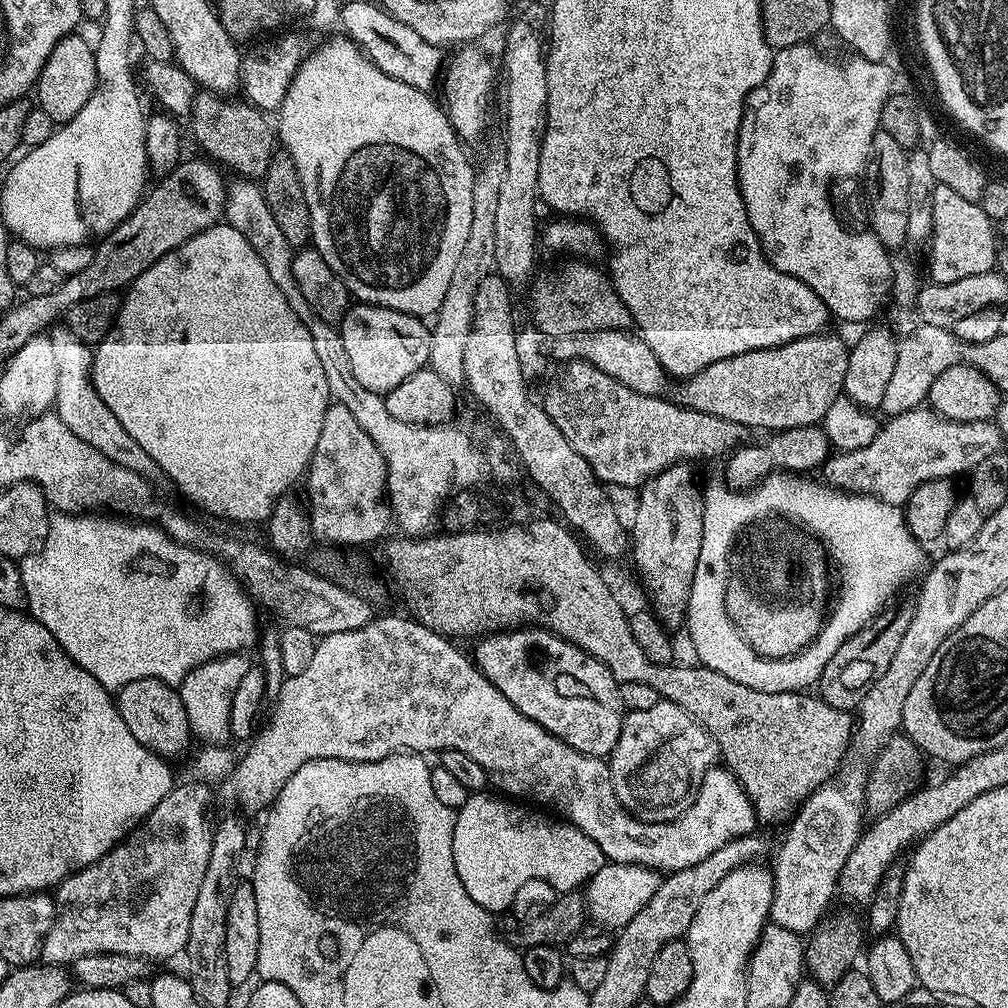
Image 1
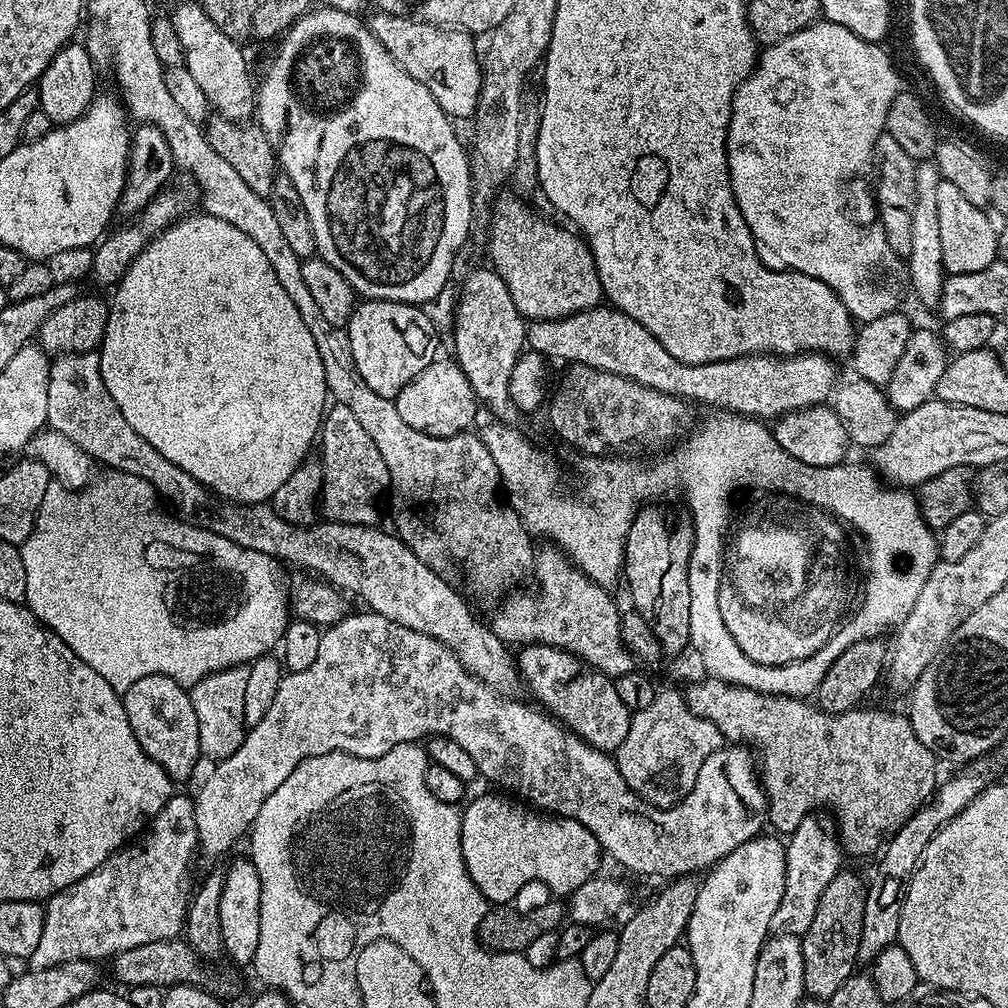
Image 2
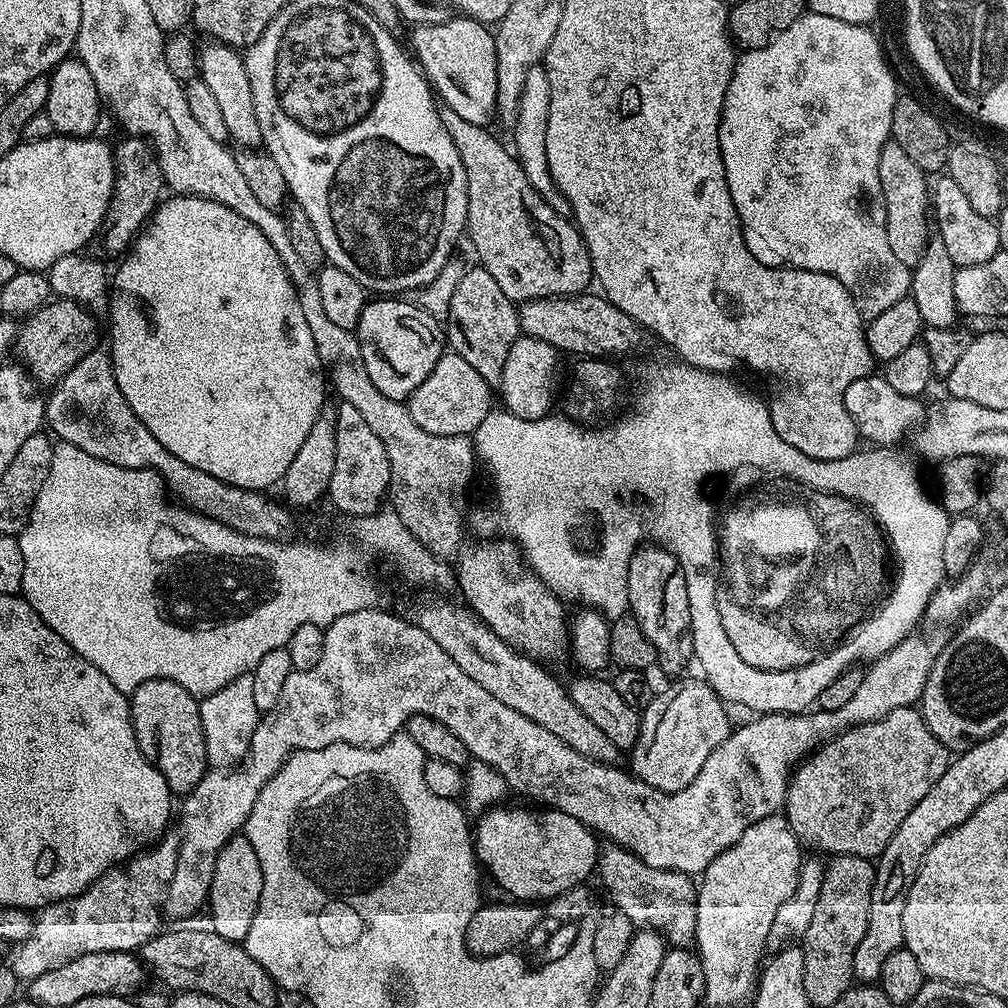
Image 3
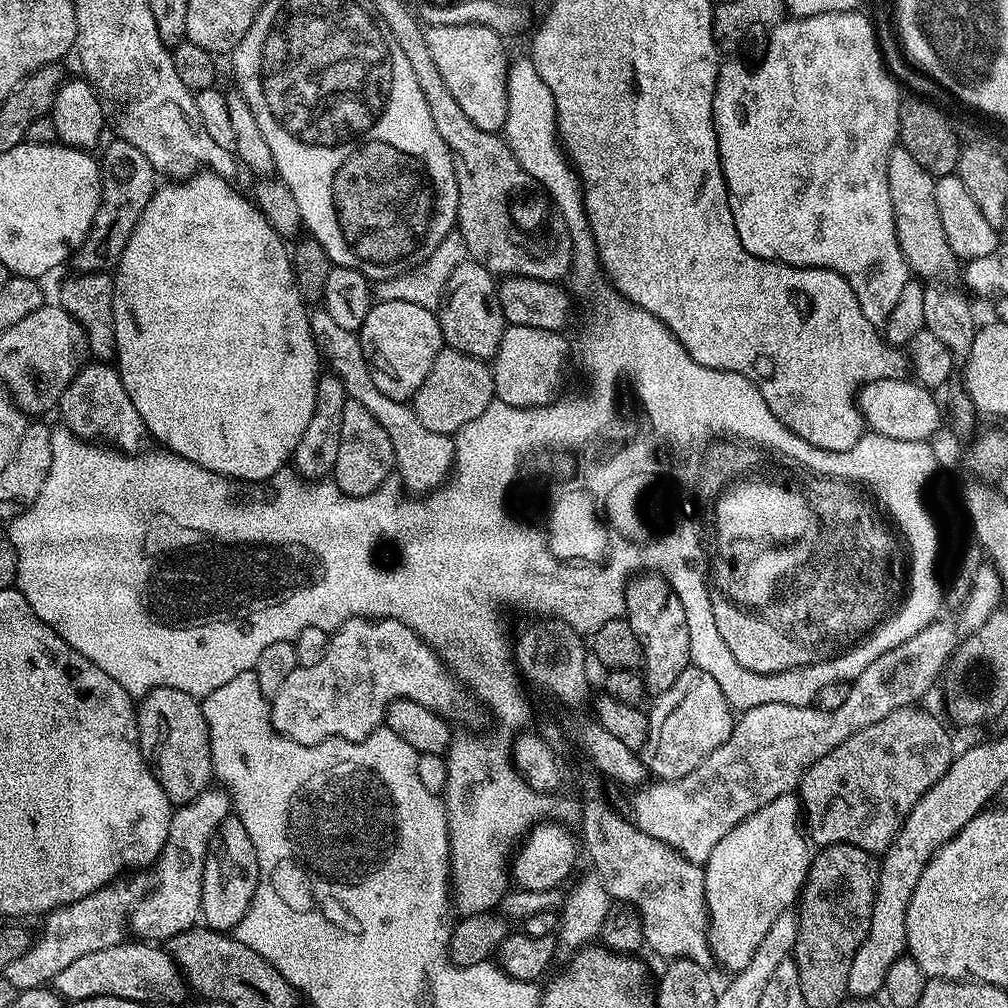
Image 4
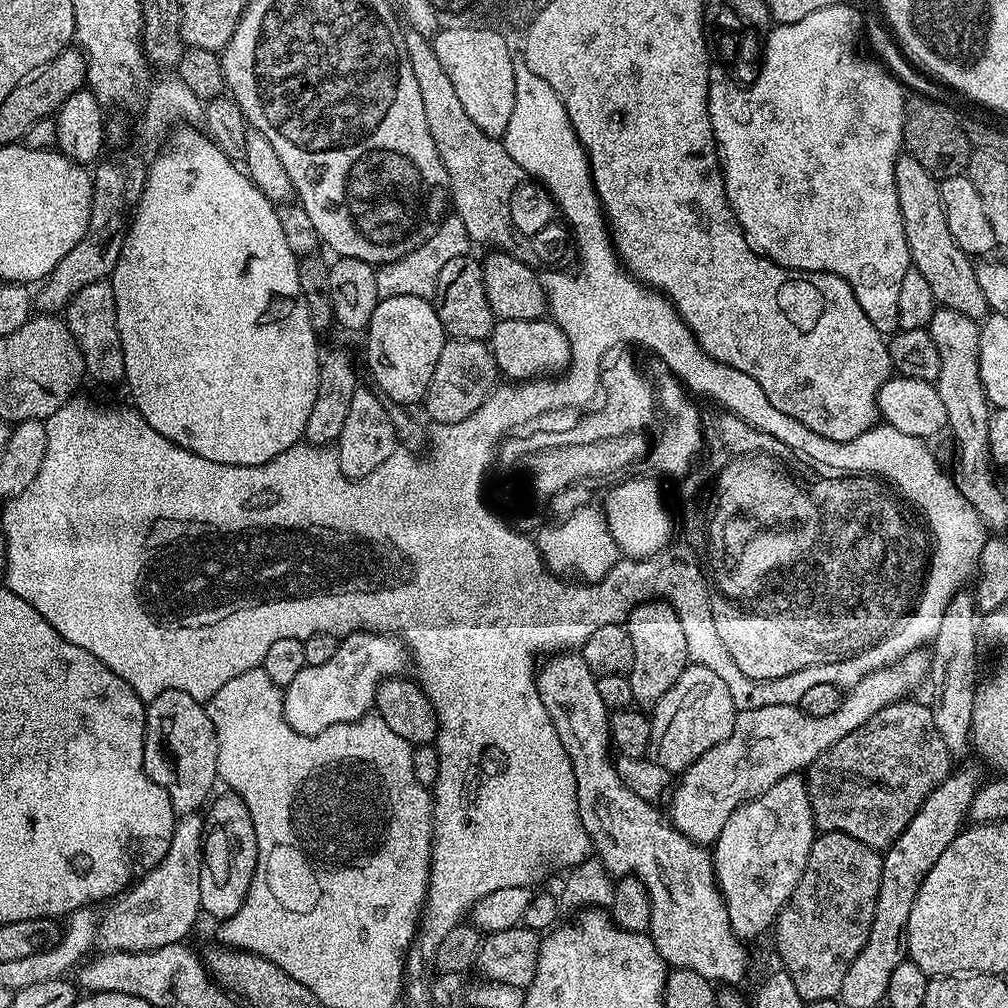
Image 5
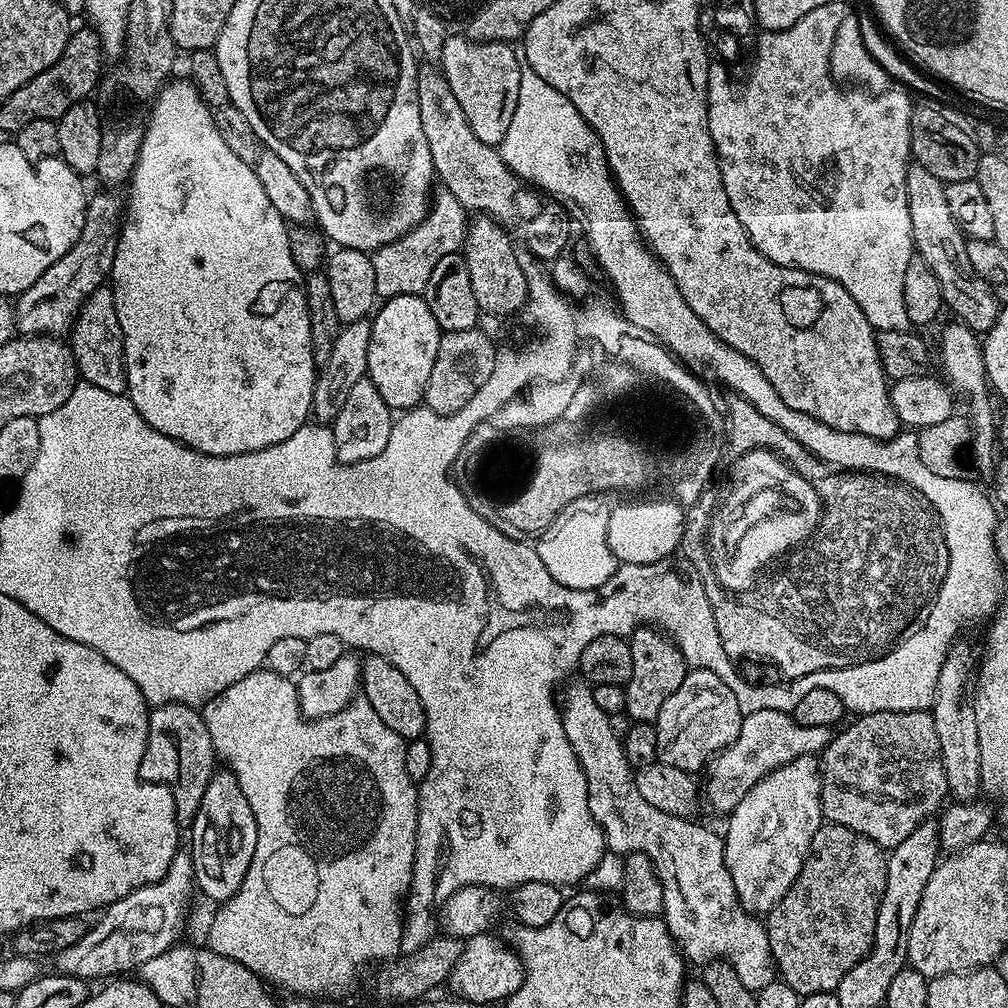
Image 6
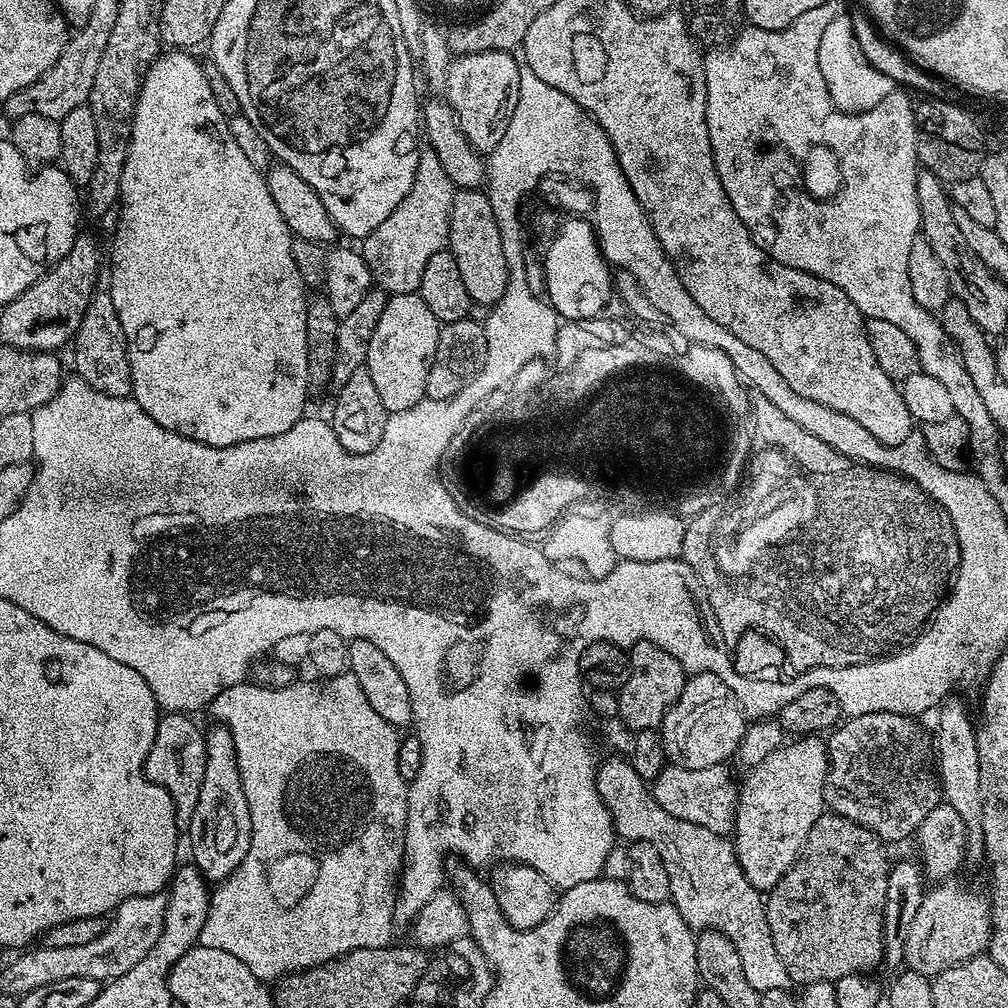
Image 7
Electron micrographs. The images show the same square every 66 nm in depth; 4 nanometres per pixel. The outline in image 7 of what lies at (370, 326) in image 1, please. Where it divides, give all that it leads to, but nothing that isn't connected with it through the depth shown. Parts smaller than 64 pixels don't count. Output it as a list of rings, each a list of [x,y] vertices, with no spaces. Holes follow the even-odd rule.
[[[416,292],[389,295],[386,310],[382,310],[378,326],[374,326],[374,338],[370,338],[366,365],[388,413],[410,410],[414,402],[427,397],[426,378],[430,374],[430,362],[434,362],[434,350],[438,350],[440,325],[434,314],[430,314],[430,306]]]

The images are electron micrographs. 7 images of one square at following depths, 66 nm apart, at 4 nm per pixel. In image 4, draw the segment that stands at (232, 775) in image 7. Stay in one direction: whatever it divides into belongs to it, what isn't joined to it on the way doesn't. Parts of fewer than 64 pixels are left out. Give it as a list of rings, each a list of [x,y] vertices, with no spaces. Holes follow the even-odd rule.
[[[230,814],[220,823],[212,845],[208,847],[200,903],[203,923],[216,932],[231,933],[238,922],[242,922],[246,910],[250,910],[250,902],[257,886],[258,854],[254,854],[254,842],[250,842],[250,834],[246,834],[246,826],[242,826],[239,815]]]

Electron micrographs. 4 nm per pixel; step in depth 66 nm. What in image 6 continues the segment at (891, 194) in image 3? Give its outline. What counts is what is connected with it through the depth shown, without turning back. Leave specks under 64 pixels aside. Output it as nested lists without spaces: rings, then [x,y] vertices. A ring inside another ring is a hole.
[[[915,162],[909,163],[906,174],[906,202],[910,206],[910,226],[912,227],[912,242],[915,251],[927,262],[934,276],[938,278],[938,286],[942,286],[942,298],[947,311],[952,311],[959,323],[966,325],[977,334],[987,334],[994,326],[1002,307],[998,297],[995,296],[990,285],[975,272],[974,267],[967,260],[967,239],[961,232],[958,222],[954,222],[954,214],[950,214],[950,206],[946,206],[945,183],[934,178],[926,166]]]

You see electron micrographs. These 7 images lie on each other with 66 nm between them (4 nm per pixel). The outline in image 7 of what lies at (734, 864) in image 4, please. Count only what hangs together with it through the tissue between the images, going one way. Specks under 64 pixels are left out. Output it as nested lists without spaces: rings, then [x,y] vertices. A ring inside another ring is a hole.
[[[813,734],[810,736],[801,736],[793,739],[791,742],[785,743],[778,750],[774,750],[774,754],[770,754],[766,758],[762,758],[762,762],[758,767],[751,769],[747,773],[748,777],[742,780],[738,788],[738,799],[736,801],[736,826],[734,829],[734,843],[736,846],[736,857],[742,866],[742,874],[746,874],[746,878],[750,882],[750,886],[754,886],[761,894],[767,893],[773,888],[777,882],[800,857],[800,852],[803,850],[803,844],[806,842],[807,834],[810,828],[814,826],[818,818],[826,812],[824,803],[824,787],[826,786],[826,774],[828,773],[828,746],[827,743],[819,735]]]

